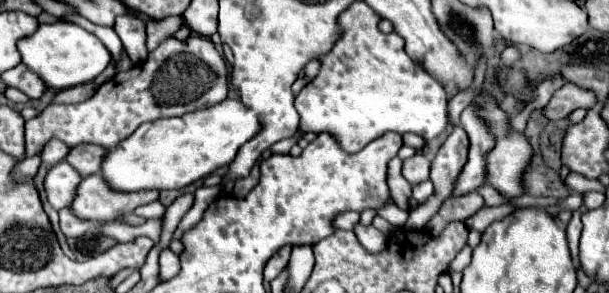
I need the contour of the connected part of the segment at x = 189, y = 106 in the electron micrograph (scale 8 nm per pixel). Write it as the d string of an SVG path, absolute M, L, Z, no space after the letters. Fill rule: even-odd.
M191 35L187 41L165 41L159 51L149 53L141 71L119 71L87 101L73 105L51 103L39 117L25 121L25 155L31 157L41 151L51 137L61 139L67 147L97 143L113 149L145 121L179 117L223 101L229 93L227 75L227 63L211 39Z

